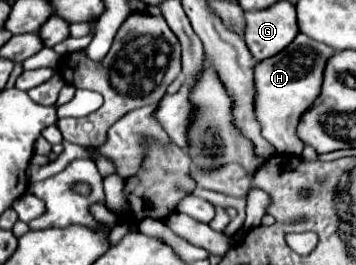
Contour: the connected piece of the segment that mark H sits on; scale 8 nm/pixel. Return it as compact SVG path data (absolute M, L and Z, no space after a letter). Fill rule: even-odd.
M297 34L297 38L273 58L265 58L265 62L255 62L253 84L255 84L255 118L261 126L263 138L275 146L279 154L299 156L303 150L301 140L295 134L295 126L301 114L311 106L311 102L319 94L323 68L329 56L335 50L307 38L305 34Z

